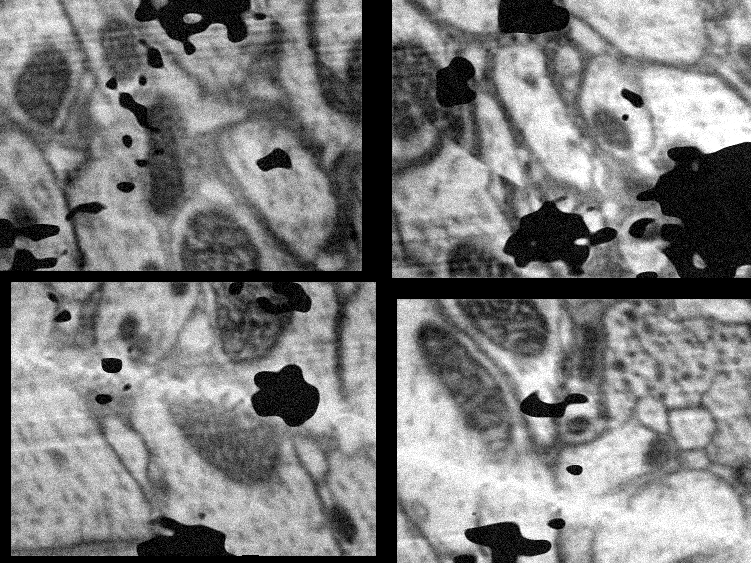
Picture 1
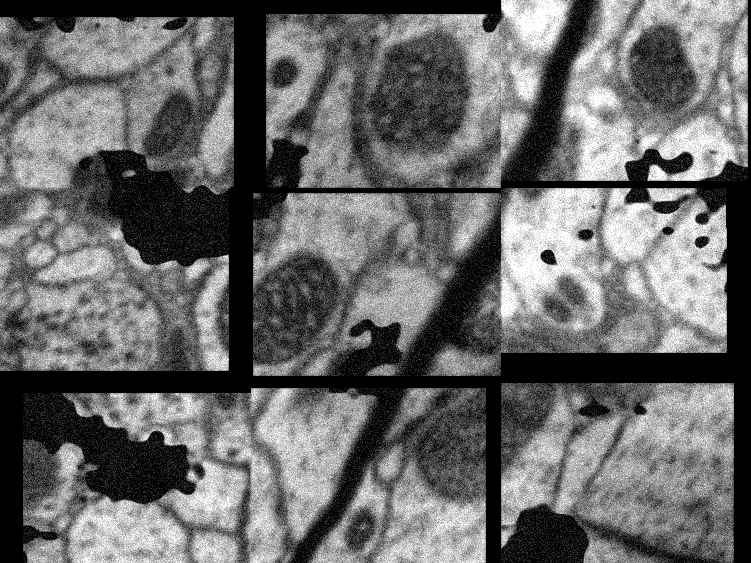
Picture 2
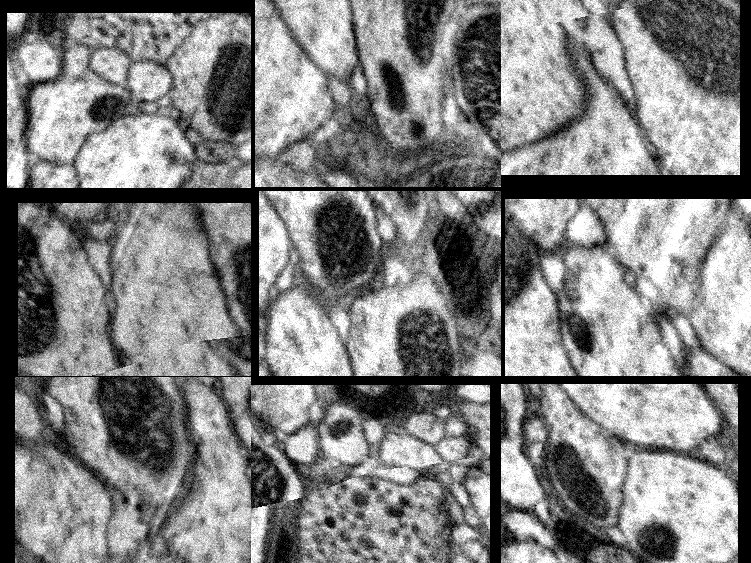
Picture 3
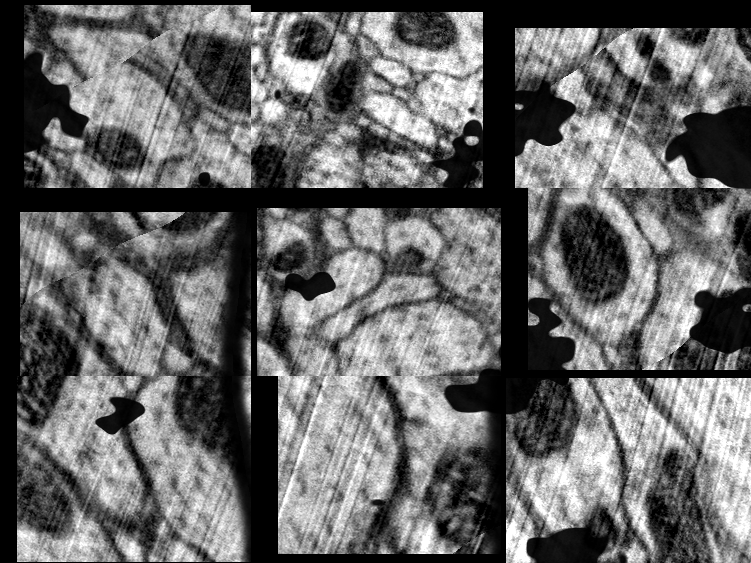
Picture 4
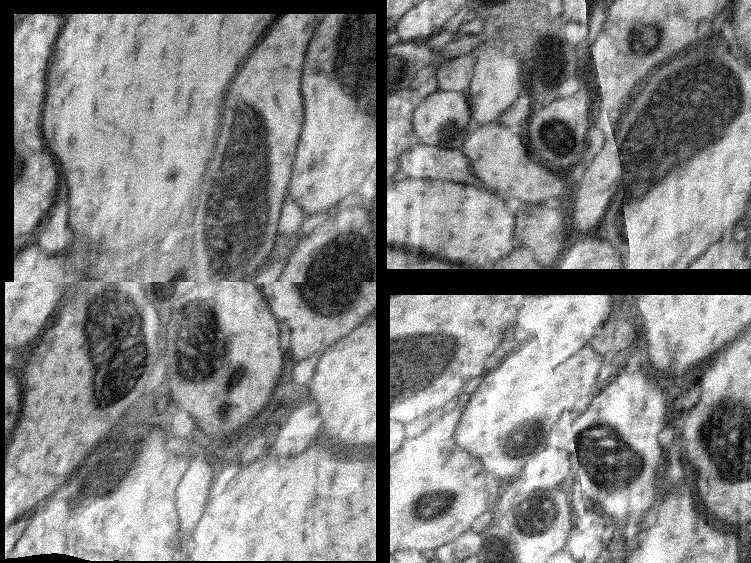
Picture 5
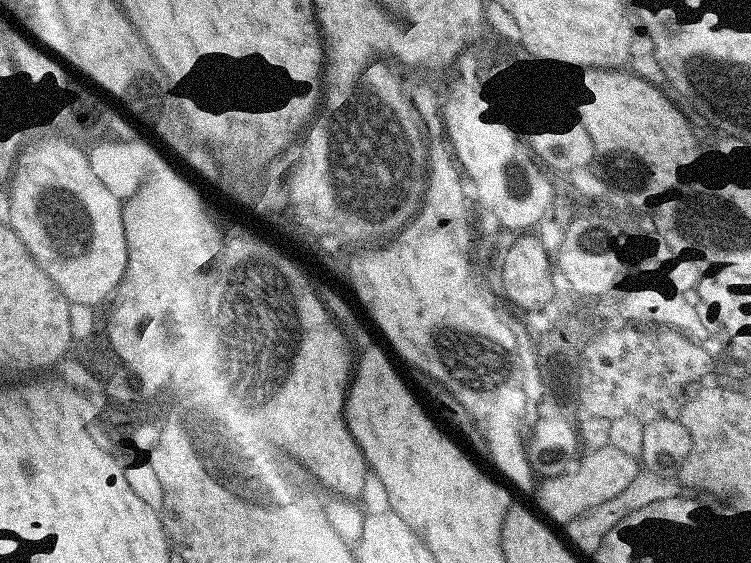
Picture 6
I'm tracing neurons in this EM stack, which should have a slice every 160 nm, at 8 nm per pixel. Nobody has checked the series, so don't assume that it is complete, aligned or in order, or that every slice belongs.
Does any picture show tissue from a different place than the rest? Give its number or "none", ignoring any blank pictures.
none

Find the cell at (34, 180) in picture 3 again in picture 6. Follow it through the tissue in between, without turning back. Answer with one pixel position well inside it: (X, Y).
(582, 536)

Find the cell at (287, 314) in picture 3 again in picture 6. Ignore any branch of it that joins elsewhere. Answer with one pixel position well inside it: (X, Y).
(72, 229)

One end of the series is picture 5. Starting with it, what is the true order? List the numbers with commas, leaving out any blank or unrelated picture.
5, 4, 6, 1, 2, 3

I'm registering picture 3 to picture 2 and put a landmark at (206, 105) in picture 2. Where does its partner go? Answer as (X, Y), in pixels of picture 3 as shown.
(537, 465)

